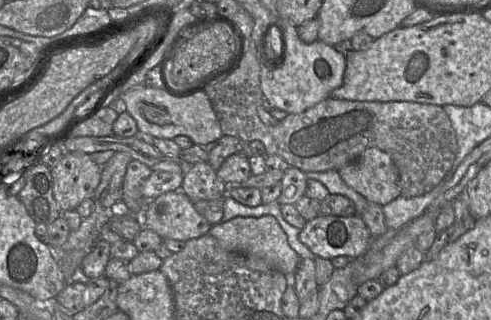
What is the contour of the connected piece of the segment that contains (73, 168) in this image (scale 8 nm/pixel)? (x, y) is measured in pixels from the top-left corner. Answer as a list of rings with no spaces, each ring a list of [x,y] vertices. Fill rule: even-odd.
[[[82,151],[66,152],[50,171],[53,196],[62,211],[74,210],[83,200],[93,198],[101,178],[101,166]]]

